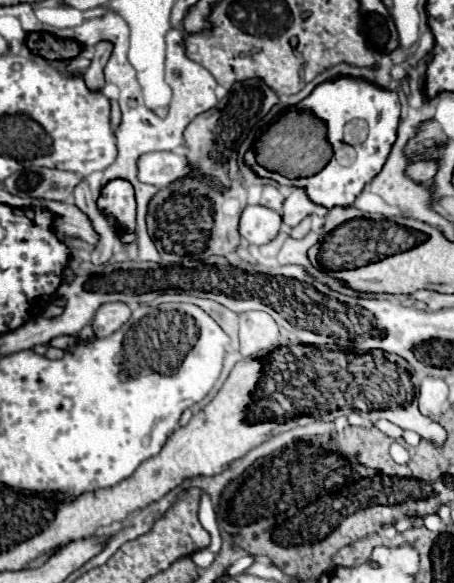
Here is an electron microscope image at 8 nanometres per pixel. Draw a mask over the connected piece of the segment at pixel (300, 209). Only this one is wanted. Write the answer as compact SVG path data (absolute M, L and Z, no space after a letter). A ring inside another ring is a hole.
M295 188L295 190L291 192L291 196L289 196L289 198L285 200L285 204L283 204L283 222L293 228L293 226L297 226L305 216L311 216L311 214L325 216L325 214L327 214L327 208L313 204L301 188Z

